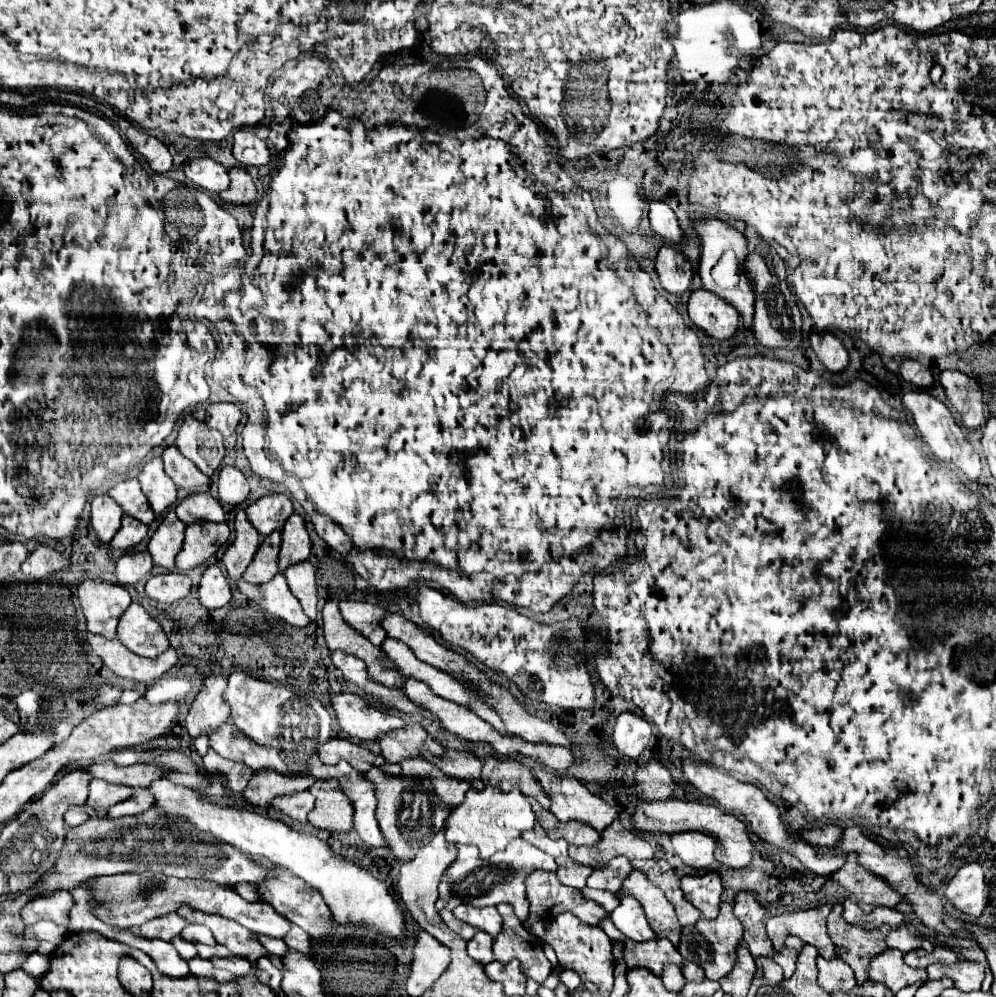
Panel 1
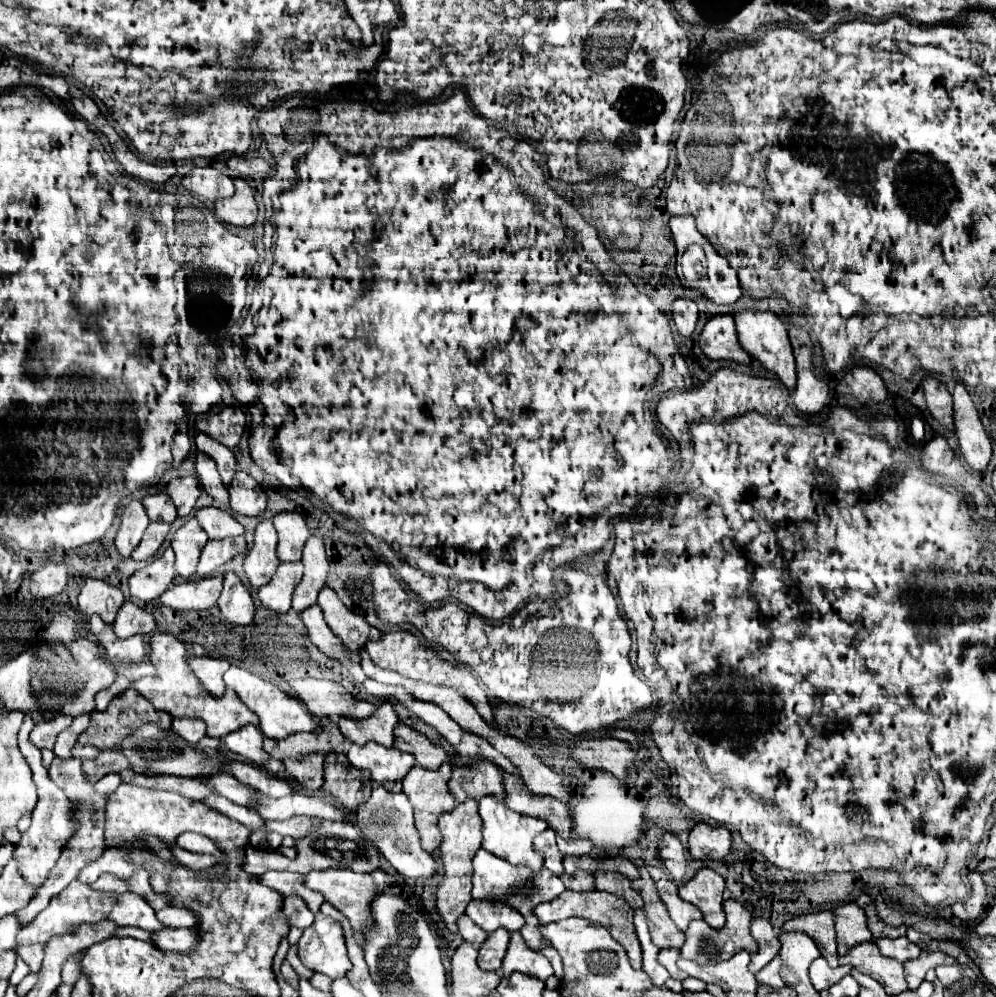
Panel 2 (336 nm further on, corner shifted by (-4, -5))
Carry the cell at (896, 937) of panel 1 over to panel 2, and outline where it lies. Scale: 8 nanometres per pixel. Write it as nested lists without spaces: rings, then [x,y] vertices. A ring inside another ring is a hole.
[[[878,938],[876,940],[880,952],[886,956],[886,958],[894,958],[898,962],[908,962],[908,960],[914,960],[920,956],[920,948],[912,942],[908,942],[908,938],[896,938],[896,940],[890,940],[890,938]]]

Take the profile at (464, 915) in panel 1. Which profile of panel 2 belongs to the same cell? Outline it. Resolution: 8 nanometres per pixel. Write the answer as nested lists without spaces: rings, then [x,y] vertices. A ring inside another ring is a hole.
[[[472,900],[466,908],[466,914],[486,932],[492,932],[498,928],[506,928],[508,932],[514,932],[524,926],[522,914],[506,904],[486,904],[486,902]]]

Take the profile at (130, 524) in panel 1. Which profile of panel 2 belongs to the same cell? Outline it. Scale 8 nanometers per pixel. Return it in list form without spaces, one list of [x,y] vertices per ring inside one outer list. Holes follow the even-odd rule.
[[[150,522],[150,526],[146,528],[146,532],[142,536],[142,542],[134,548],[132,558],[134,560],[148,560],[148,558],[152,558],[158,552],[158,548],[164,544],[168,530],[170,530],[170,526],[164,524],[164,522]]]

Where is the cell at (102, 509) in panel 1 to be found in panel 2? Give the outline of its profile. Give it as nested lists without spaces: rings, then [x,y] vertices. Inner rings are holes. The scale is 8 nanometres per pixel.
[[[132,500],[128,506],[122,508],[122,522],[116,534],[116,548],[122,556],[130,556],[132,548],[136,548],[142,540],[142,534],[148,524],[150,520],[138,500]]]

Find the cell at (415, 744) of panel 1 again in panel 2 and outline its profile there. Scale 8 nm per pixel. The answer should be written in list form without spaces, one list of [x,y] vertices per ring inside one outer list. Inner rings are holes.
[[[384,702],[370,720],[342,720],[340,718],[340,732],[354,744],[362,746],[366,742],[376,742],[380,746],[392,748],[394,746],[394,728],[400,724],[394,706]]]

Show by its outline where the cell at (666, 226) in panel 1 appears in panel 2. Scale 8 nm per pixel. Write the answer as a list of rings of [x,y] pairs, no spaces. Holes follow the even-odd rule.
[[[678,228],[680,232],[674,232],[674,238],[678,236],[678,252],[676,252],[676,274],[680,278],[680,282],[684,286],[696,288],[700,290],[706,298],[710,298],[716,304],[732,304],[742,296],[742,286],[740,280],[736,276],[736,270],[730,268],[730,264],[726,262],[726,258],[722,258],[714,246],[700,236],[700,240],[696,240],[696,230],[692,232],[692,228]]]

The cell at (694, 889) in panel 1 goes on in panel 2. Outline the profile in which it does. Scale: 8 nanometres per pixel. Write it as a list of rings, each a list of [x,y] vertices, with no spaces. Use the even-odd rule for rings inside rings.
[[[710,868],[698,870],[698,874],[680,886],[680,896],[700,908],[704,920],[712,928],[724,926],[724,910],[722,910],[722,894],[724,894],[724,878]]]

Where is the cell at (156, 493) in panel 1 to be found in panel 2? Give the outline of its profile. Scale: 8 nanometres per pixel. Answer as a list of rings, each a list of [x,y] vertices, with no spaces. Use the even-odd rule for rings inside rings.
[[[182,476],[182,478],[174,478],[166,484],[166,492],[170,494],[178,516],[184,518],[192,512],[198,496],[200,496],[200,484],[194,476]]]

